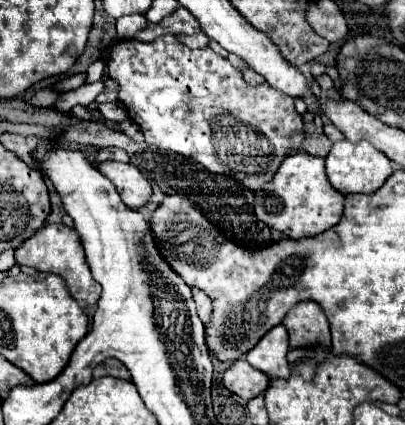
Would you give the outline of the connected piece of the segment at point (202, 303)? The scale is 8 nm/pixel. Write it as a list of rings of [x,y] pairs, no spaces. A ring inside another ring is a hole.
[[[193,289],[193,299],[197,303],[197,313],[199,313],[199,319],[203,321],[203,325],[209,325],[209,317],[211,317],[211,299],[199,291],[199,289]]]

